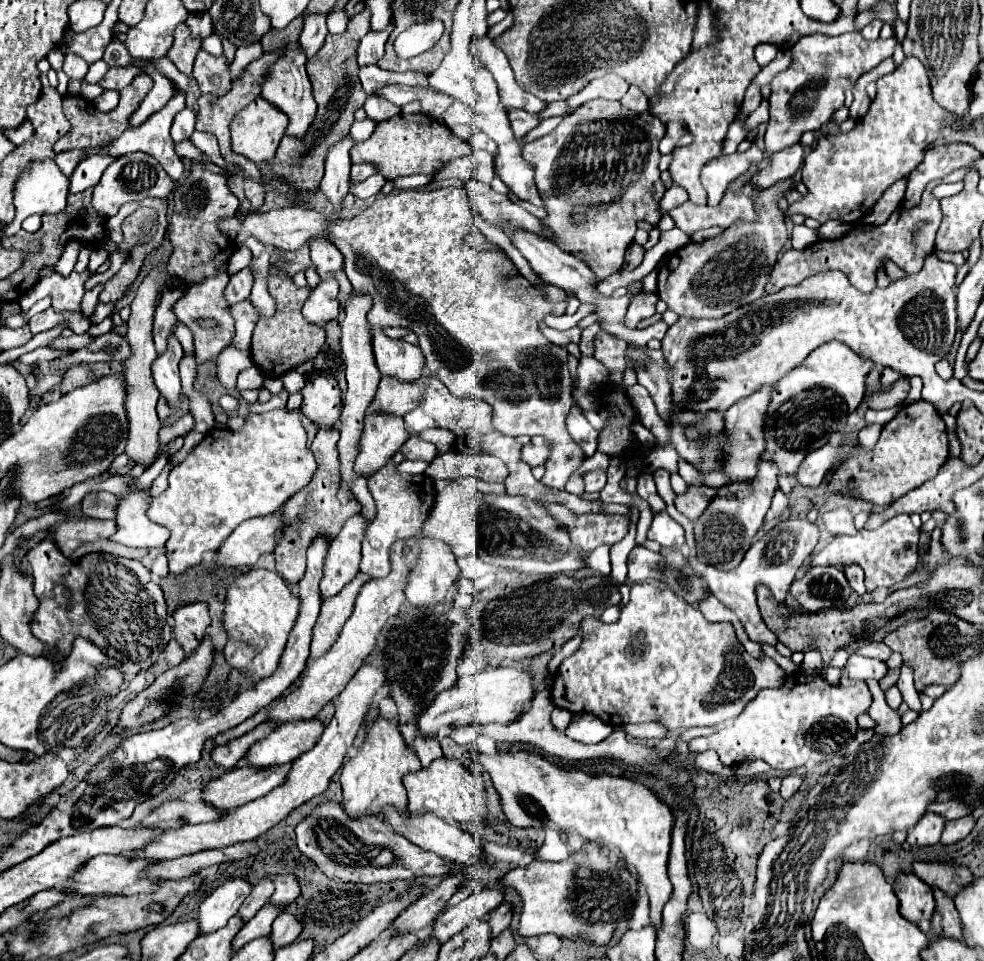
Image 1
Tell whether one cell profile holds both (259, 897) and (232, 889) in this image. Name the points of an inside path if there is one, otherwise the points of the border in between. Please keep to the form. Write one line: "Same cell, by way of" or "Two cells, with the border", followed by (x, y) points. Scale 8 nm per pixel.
Two cells, with the border (238, 915), (238, 911), (241, 907), (241, 904), (243, 904), (245, 898), (247, 898), (247, 896), (249, 896), (249, 894), (252, 892), (252, 886)

